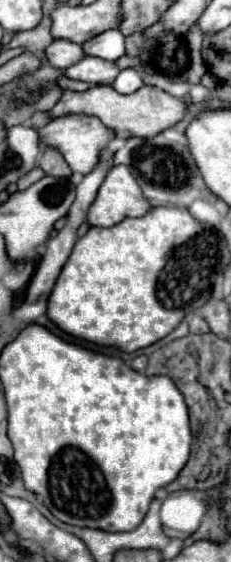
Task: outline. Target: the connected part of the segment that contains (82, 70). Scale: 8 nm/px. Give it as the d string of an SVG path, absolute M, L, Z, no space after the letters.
M85 56L81 62L67 68L65 76L71 80L83 80L89 84L113 84L121 70L139 66L143 66L143 64L138 57L121 56L119 60L109 62L103 58Z

